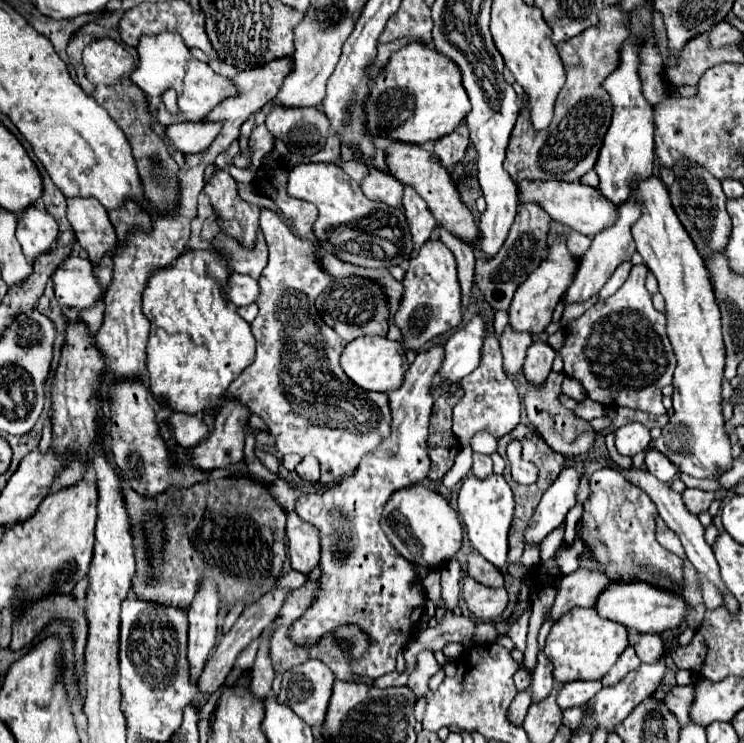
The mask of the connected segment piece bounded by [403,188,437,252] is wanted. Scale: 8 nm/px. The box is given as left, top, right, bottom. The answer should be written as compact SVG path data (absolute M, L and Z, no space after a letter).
M405 188L405 198L403 198L403 214L407 218L411 236L413 236L413 248L415 252L421 248L421 244L431 236L435 224L435 218L431 216L425 200L413 190Z

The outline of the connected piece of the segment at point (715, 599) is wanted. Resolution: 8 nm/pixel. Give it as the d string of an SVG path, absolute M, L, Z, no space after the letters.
M699 576L699 582L701 582L701 590L703 590L705 608L707 610L715 610L721 604L723 598L719 596L719 592L715 592L715 588L711 588L711 584L707 584L707 580L703 580L703 576Z

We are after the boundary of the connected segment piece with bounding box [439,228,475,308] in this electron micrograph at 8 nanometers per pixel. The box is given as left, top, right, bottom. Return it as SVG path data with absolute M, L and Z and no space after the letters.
M439 228L439 238L455 254L457 270L459 270L459 282L461 282L461 304L463 304L463 308L467 308L471 304L471 296L473 296L475 252L473 252L473 248L469 244L463 244L455 236L451 236L445 228Z

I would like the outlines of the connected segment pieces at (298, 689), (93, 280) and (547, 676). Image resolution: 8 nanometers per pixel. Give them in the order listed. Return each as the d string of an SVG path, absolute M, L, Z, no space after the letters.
M307 660L283 674L283 686L277 698L309 726L319 726L327 716L333 682L333 672L321 660Z
M73 254L67 258L53 274L55 294L59 296L59 304L69 308L89 308L95 306L101 296L103 288L93 272L93 264L89 260L79 258Z
M543 650L537 654L537 668L533 672L531 688L533 688L533 702L543 700L543 696L549 696L553 688L553 668Z

